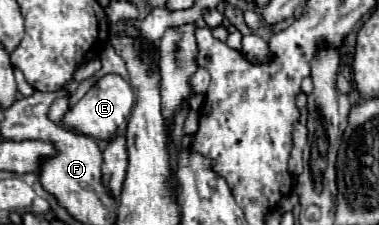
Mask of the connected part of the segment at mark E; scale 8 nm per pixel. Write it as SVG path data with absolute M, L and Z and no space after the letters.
M105 74L73 108L69 108L63 122L95 140L109 140L117 132L117 128L127 120L127 116L133 110L133 104L135 104L135 92L129 80L121 78L119 74Z

